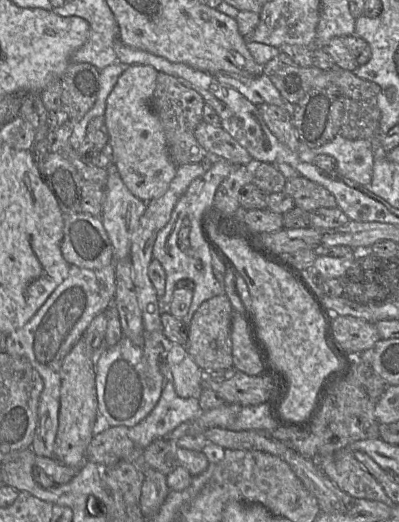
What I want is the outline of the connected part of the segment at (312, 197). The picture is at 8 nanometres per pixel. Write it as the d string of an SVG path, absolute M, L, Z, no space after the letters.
M301 175L287 179L283 192L293 198L295 207L308 212L337 207L335 197L326 188Z

